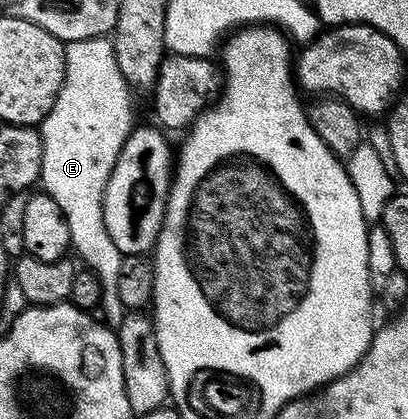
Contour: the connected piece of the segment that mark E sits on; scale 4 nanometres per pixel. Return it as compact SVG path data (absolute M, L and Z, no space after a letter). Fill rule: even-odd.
M110 38L73 41L65 46L65 77L57 93L57 101L41 124L43 156L39 178L42 190L49 197L53 197L57 205L61 205L61 213L65 213L65 221L69 221L71 251L79 254L78 262L86 270L93 272L98 279L104 281L114 281L120 275L123 260L117 245L113 245L109 237L109 229L105 229L103 194L105 185L109 181L109 173L113 173L117 153L121 153L121 145L125 145L125 141L131 136L137 123L131 98L133 92L121 77L121 69L117 69L115 45Z

